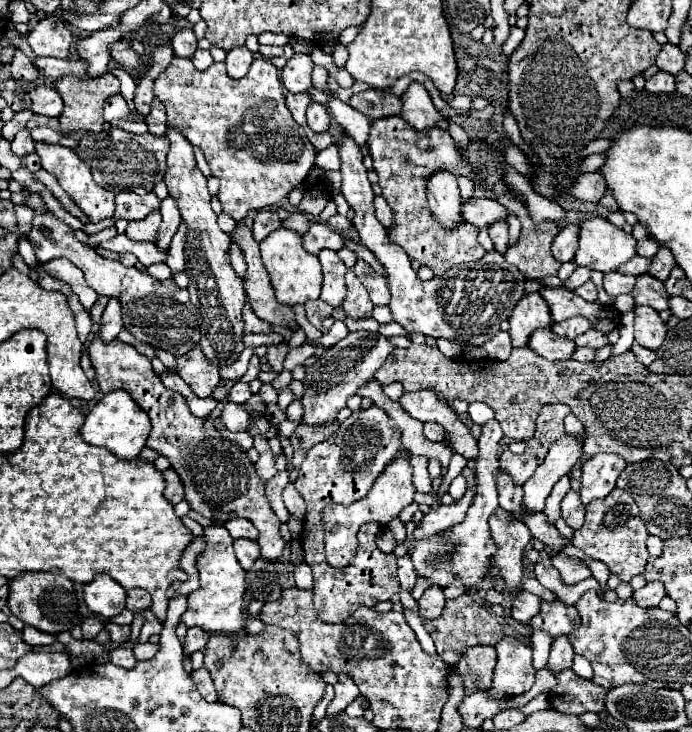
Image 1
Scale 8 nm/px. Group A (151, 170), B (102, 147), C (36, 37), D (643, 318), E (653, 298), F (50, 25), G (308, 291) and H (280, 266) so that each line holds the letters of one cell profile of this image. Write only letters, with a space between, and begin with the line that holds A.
A B
C F
D
E
G H

